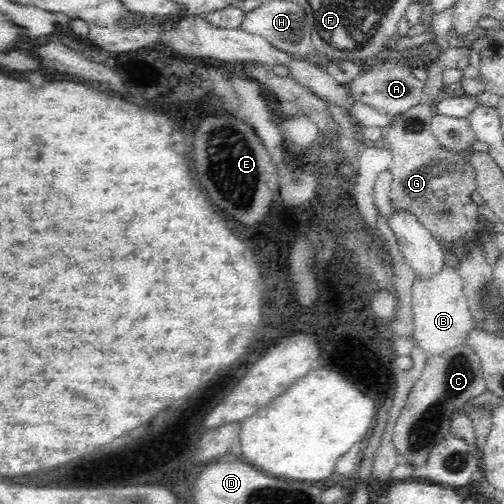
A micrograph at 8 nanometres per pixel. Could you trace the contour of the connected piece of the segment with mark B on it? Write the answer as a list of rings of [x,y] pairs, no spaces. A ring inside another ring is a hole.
[[[446,263],[442,268],[431,277],[422,278],[415,274],[411,288],[411,311],[413,314],[413,338],[416,344],[420,345],[428,355],[434,353],[440,354],[453,346],[465,342],[467,332],[473,328],[473,320],[470,316],[467,298],[464,294],[464,285],[462,277],[459,275],[459,269]]]

